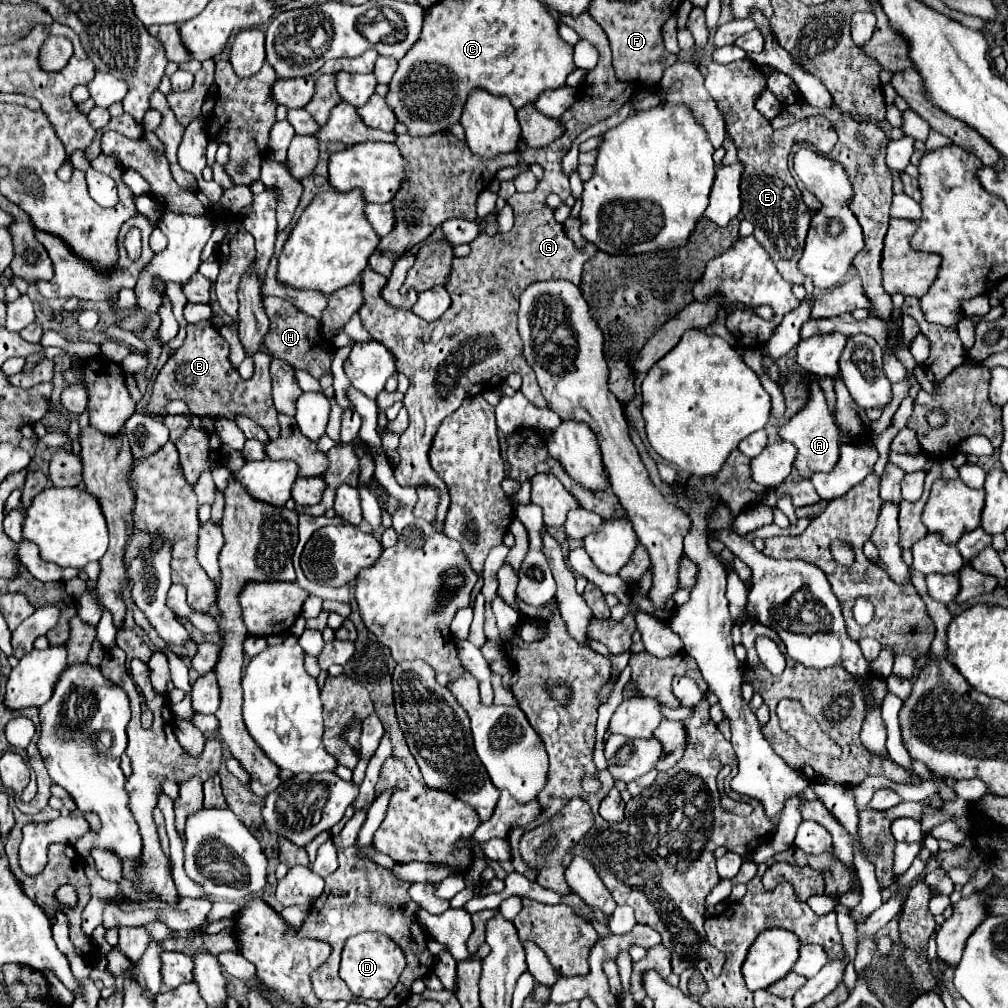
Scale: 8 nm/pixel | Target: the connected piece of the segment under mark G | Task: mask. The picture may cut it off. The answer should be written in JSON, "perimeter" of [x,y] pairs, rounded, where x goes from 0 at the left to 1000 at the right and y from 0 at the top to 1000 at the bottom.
{"perimeter":[[[579,13],[571,19],[562,15],[556,17],[556,21],[565,25],[575,35],[575,39],[585,41],[593,49],[595,59],[593,64],[583,72],[575,98],[571,98],[575,100],[575,106],[563,108],[558,114],[558,120],[563,126],[562,132],[552,142],[540,148],[516,150],[516,156],[520,160],[530,160],[540,166],[540,176],[532,189],[512,191],[514,195],[508,193],[502,199],[510,207],[508,229],[490,235],[472,235],[466,241],[466,253],[450,257],[444,281],[454,281],[454,289],[446,289],[446,307],[429,320],[411,313],[409,307],[389,305],[379,295],[379,287],[385,281],[381,273],[375,273],[369,267],[361,267],[357,273],[361,285],[361,303],[355,311],[359,314],[359,320],[369,336],[375,336],[385,346],[389,346],[389,350],[393,352],[393,366],[407,376],[407,384],[401,394],[401,402],[407,410],[407,422],[397,432],[397,459],[391,467],[391,473],[397,481],[413,483],[421,479],[437,485],[437,507],[431,519],[435,527],[438,527],[446,493],[438,475],[431,469],[431,465],[425,459],[425,443],[429,441],[429,432],[433,430],[433,424],[442,412],[448,412],[462,394],[486,388],[492,380],[498,380],[504,370],[516,370],[520,374],[518,392],[532,404],[542,404],[542,396],[536,388],[532,372],[518,354],[518,336],[514,330],[514,295],[524,283],[532,279],[563,277],[569,283],[575,283],[577,261],[565,259],[581,259],[593,251],[593,245],[585,239],[581,239],[577,247],[571,245],[571,241],[562,233],[560,223],[550,217],[550,207],[542,203],[542,195],[546,191],[556,193],[556,197],[563,195],[565,186],[558,170],[558,156],[563,152],[567,140],[579,128],[605,116],[623,100],[621,84],[611,78],[603,39],[597,27],[585,17],[585,13]]]}

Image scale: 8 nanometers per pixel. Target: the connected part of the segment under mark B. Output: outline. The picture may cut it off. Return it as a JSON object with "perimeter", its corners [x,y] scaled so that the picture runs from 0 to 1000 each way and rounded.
{"perimeter":[[[196,318],[192,322],[187,322],[187,332],[183,336],[183,342],[167,354],[167,358],[163,360],[163,364],[159,366],[153,378],[153,386],[145,402],[145,408],[153,414],[163,414],[163,402],[171,396],[181,396],[188,404],[190,412],[232,416],[232,412],[238,410],[252,416],[258,424],[262,424],[270,438],[276,436],[278,422],[276,422],[276,410],[270,400],[268,352],[256,350],[252,376],[248,378],[238,376],[236,368],[228,362],[226,354],[227,342],[208,318]]]}

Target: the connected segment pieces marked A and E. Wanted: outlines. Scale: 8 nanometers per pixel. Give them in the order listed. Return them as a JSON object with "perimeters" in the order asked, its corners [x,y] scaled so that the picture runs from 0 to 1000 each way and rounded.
{"perimeters":[[[[806,380],[804,400],[792,412],[788,412],[782,420],[778,420],[774,424],[774,434],[792,443],[792,453],[790,453],[788,463],[792,465],[792,469],[798,475],[804,475],[808,469],[821,469],[831,459],[831,455],[833,455],[833,428],[831,428],[831,422],[819,402],[819,394],[817,394],[812,380]]],[[[744,59],[726,61],[722,64],[714,64],[706,61],[700,66],[698,84],[702,92],[708,96],[708,100],[712,102],[722,132],[732,148],[732,158],[738,162],[738,174],[734,182],[736,211],[740,219],[746,219],[748,235],[762,249],[762,253],[766,255],[778,277],[786,281],[796,281],[798,273],[794,271],[790,261],[798,247],[798,237],[804,225],[806,209],[798,203],[796,191],[790,186],[790,180],[784,176],[782,152],[792,138],[800,138],[798,132],[813,132],[813,150],[823,152],[831,140],[829,128],[819,116],[810,114],[810,116],[800,116],[780,128],[768,130],[764,120],[758,114],[754,114],[754,110],[750,108],[750,98],[754,90],[760,86],[760,80],[752,64],[746,63]]]]}

